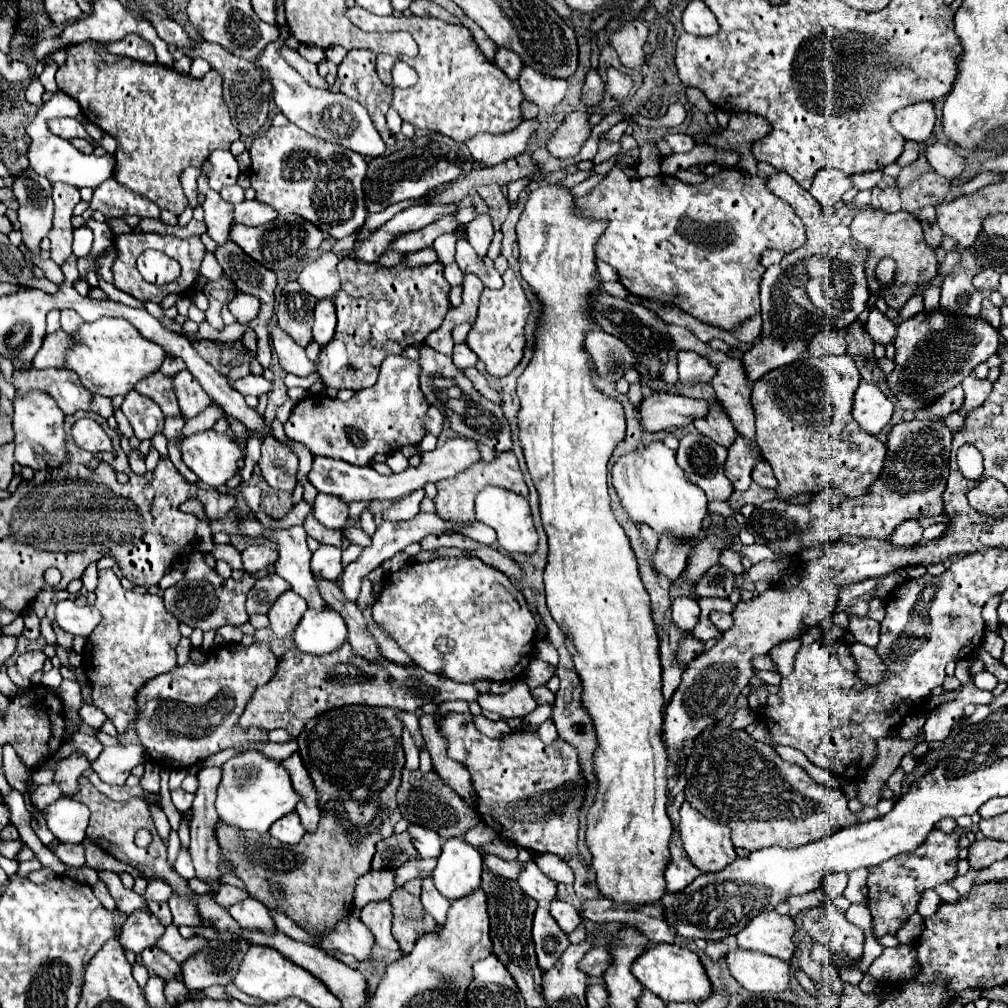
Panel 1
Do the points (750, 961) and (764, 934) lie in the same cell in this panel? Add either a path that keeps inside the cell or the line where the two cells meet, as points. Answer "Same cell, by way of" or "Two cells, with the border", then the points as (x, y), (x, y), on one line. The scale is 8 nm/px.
Two cells, with the border (739, 949), (746, 951), (762, 952), (763, 954), (774, 956), (779, 960), (791, 963)

